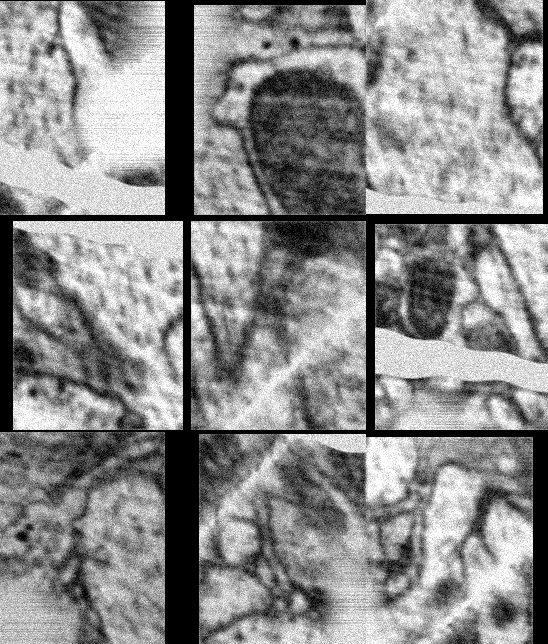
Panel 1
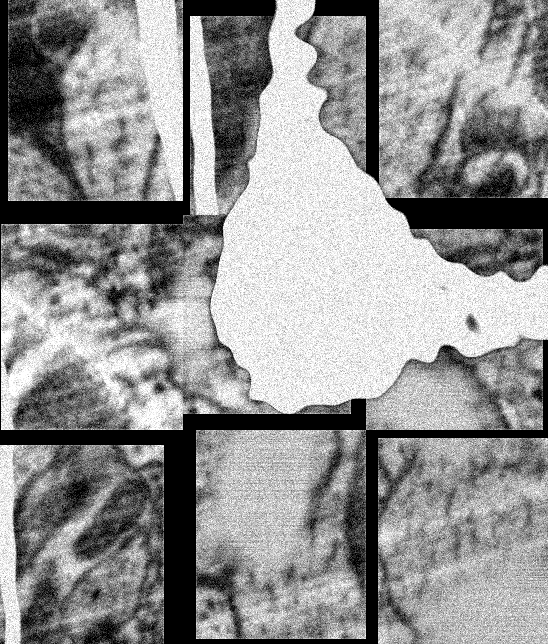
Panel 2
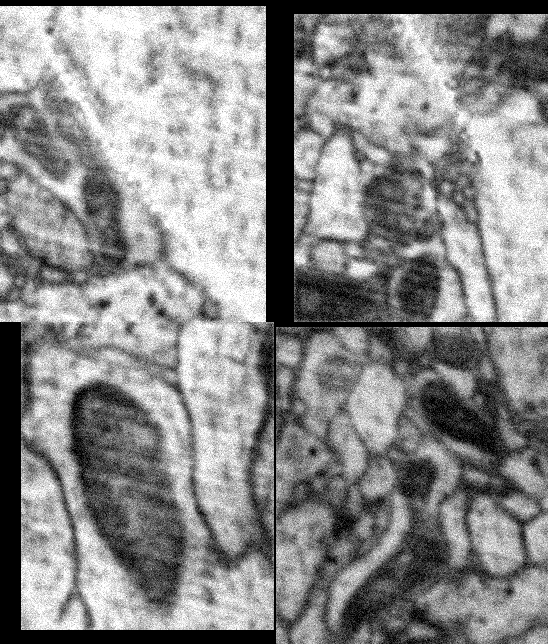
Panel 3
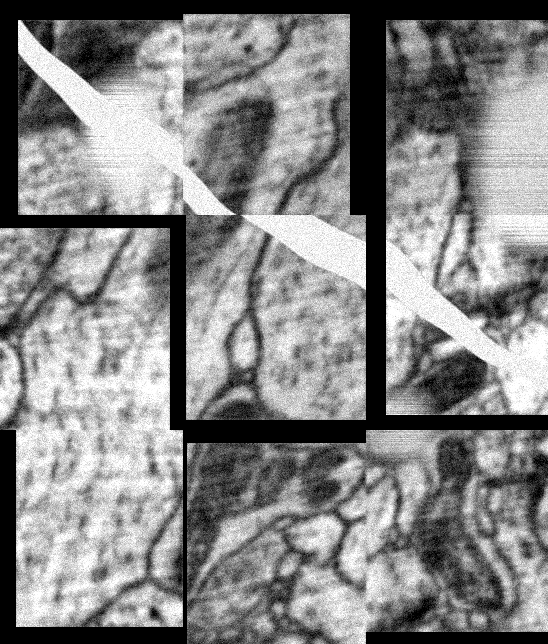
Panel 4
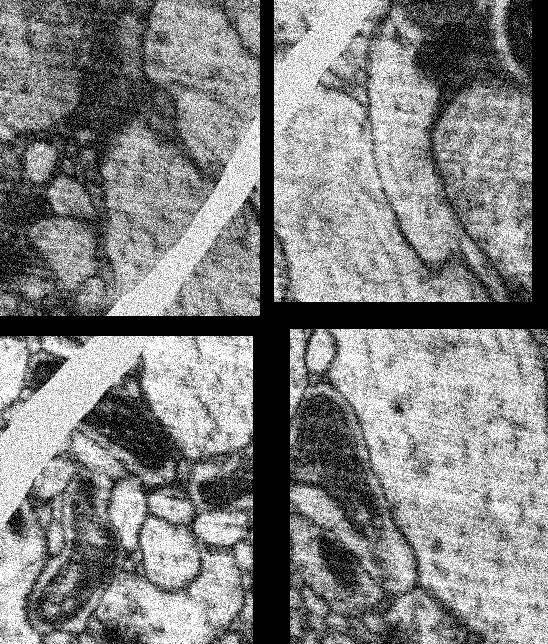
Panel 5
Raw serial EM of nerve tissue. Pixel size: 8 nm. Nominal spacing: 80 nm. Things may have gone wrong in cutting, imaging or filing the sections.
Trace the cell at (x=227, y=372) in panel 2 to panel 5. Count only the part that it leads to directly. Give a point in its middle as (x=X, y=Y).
(x=175, y=630)

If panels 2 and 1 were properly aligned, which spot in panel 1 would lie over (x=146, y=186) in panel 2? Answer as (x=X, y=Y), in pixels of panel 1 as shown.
(x=202, y=319)

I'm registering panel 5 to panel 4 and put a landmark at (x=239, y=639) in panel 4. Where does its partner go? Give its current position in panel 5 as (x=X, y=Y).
(x=319, y=615)

